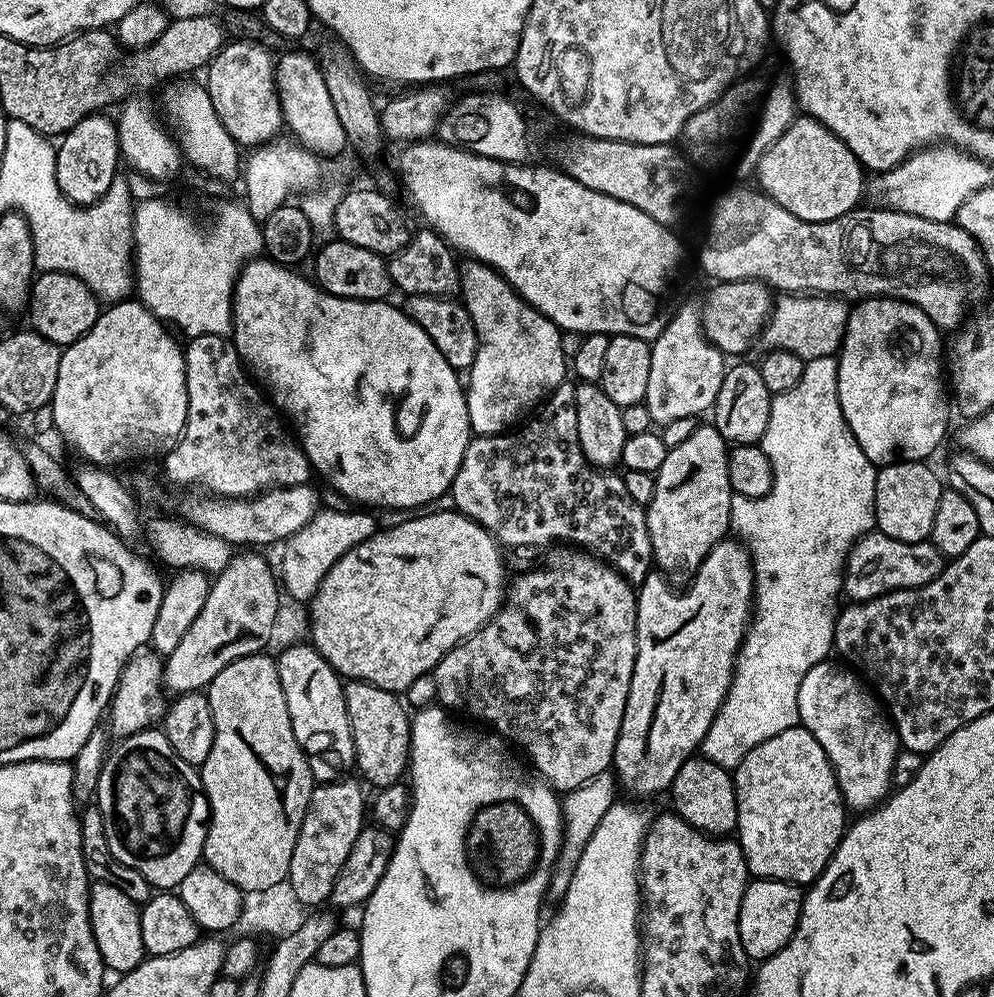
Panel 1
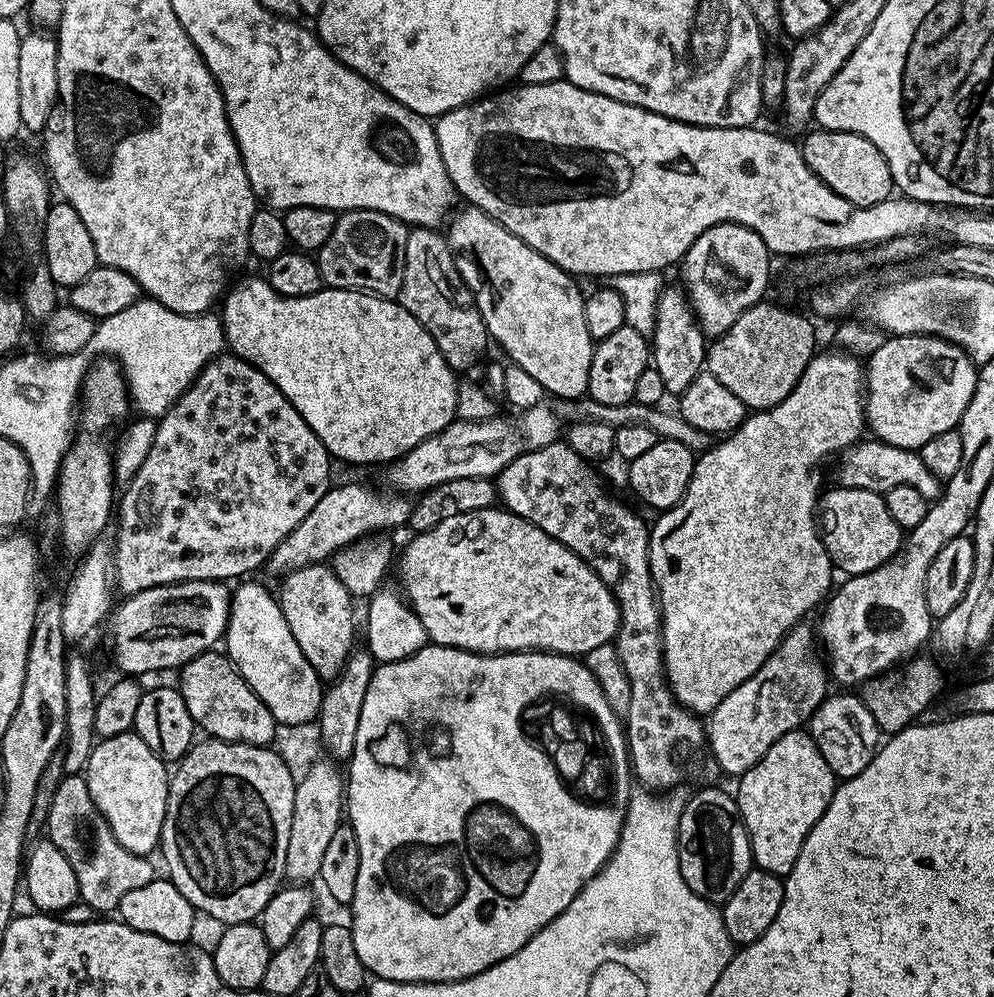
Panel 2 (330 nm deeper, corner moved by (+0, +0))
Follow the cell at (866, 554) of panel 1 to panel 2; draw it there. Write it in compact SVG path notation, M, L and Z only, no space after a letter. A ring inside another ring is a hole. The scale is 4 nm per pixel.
M801 622L784 635L784 640L766 658L766 662L738 690L726 694L722 702L710 714L706 724L706 744L710 749L710 756L716 759L716 764L728 776L739 778L746 770L750 770L760 761L762 754L782 738L782 734L797 731L801 726L807 725L813 712L819 704L829 695L830 676L826 671L826 664L818 655L818 640L807 628L807 623Z

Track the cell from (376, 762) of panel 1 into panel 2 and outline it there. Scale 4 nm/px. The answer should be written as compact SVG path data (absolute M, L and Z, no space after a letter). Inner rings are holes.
M327 563L311 564L299 568L283 577L284 584L278 591L282 614L286 614L286 626L294 634L294 642L306 654L306 662L314 666L321 681L331 682L339 676L346 666L348 655L354 650L352 635L356 624L352 621L352 603L354 597L339 580Z

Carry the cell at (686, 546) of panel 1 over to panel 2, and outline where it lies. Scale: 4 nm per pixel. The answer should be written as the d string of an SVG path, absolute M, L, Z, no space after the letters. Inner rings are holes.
M665 287L657 304L657 324L650 337L650 360L662 374L666 393L679 394L706 368L706 337L692 312L688 293L683 287Z

